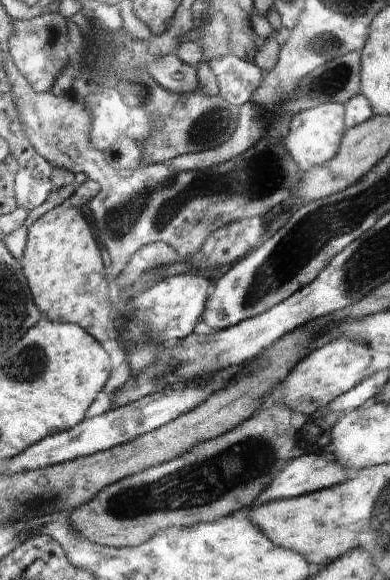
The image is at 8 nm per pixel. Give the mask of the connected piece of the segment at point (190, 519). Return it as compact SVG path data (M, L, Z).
M267 402L255 410L249 422L243 421L235 429L220 437L200 442L187 453L163 465L125 477L101 489L95 497L73 510L69 520L82 539L94 545L126 547L141 545L159 532L173 527L196 525L198 522L216 521L228 515L240 514L258 503L262 491L288 465L297 458L299 436L293 436L291 418L293 412L278 403Z

